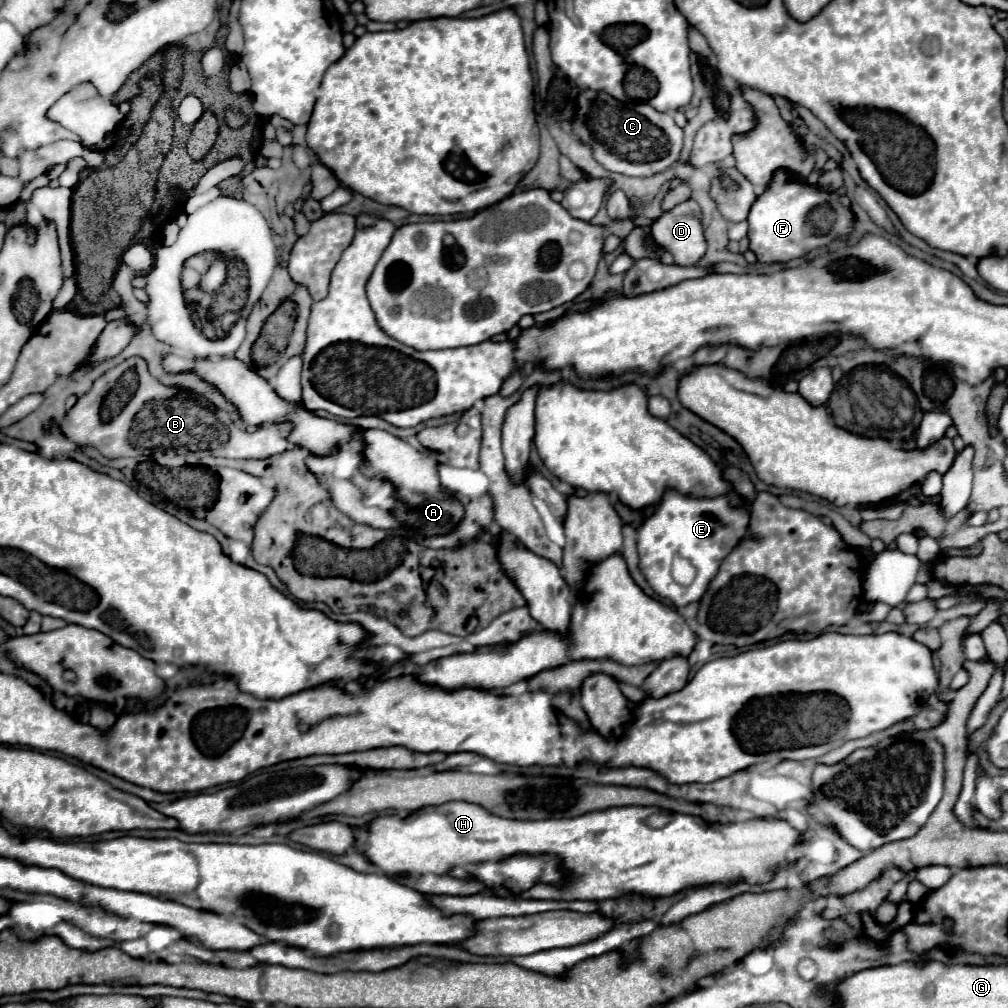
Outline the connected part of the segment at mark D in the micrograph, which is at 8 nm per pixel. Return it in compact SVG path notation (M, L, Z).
M688 198L664 212L654 222L654 240L674 256L676 264L696 264L706 252L702 212L696 200Z

